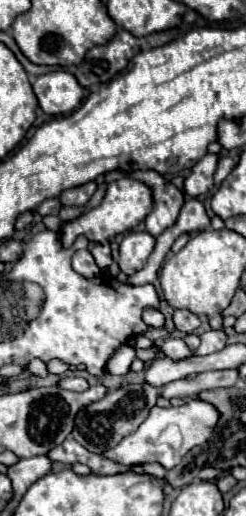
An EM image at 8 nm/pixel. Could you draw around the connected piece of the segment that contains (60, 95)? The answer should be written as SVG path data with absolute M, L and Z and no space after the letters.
M66 71L40 75L32 87L42 111L48 115L62 115L74 111L84 95L84 89L76 81L76 77Z

